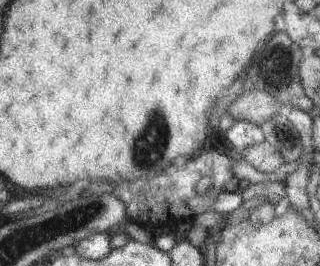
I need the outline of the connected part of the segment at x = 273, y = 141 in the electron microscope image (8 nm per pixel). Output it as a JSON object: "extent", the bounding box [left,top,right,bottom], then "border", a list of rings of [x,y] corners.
{"extent":[260,112,302,163],"border":[[[279,112],[260,127],[265,135],[265,141],[282,152],[285,163],[298,160],[302,155],[302,144],[299,133],[286,116]]]}

